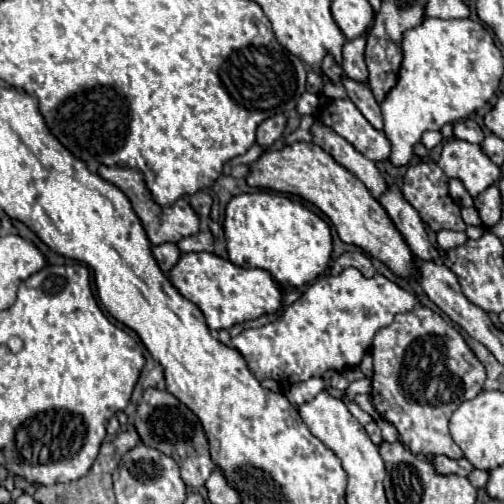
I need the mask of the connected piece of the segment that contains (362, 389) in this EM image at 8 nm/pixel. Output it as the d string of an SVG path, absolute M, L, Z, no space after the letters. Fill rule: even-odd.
M365 377L361 380L352 382L345 391L345 396L343 396L341 400L348 403L349 401L352 401L357 394L370 394L371 390L371 380Z

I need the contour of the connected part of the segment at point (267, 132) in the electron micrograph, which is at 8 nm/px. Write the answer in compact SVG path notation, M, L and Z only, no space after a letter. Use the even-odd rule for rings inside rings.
M273 115L273 117L265 119L257 127L257 143L261 147L271 147L273 143L277 143L281 139L285 125L287 125L287 117L285 115Z

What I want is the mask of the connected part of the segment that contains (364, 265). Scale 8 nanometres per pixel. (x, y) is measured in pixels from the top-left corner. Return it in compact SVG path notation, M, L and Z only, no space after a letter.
M349 251L349 253L343 253L331 267L331 275L339 275L343 269L347 267L355 267L363 273L363 277L373 277L375 275L375 267L371 265L371 259L361 253L361 251Z

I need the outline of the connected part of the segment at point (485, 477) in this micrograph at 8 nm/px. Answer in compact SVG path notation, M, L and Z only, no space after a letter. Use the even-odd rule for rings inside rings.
M475 469L475 471L469 473L469 481L471 481L473 487L477 487L477 489L485 489L485 485L487 485L487 481L489 481L489 473L487 473L487 471L479 471L479 469Z

